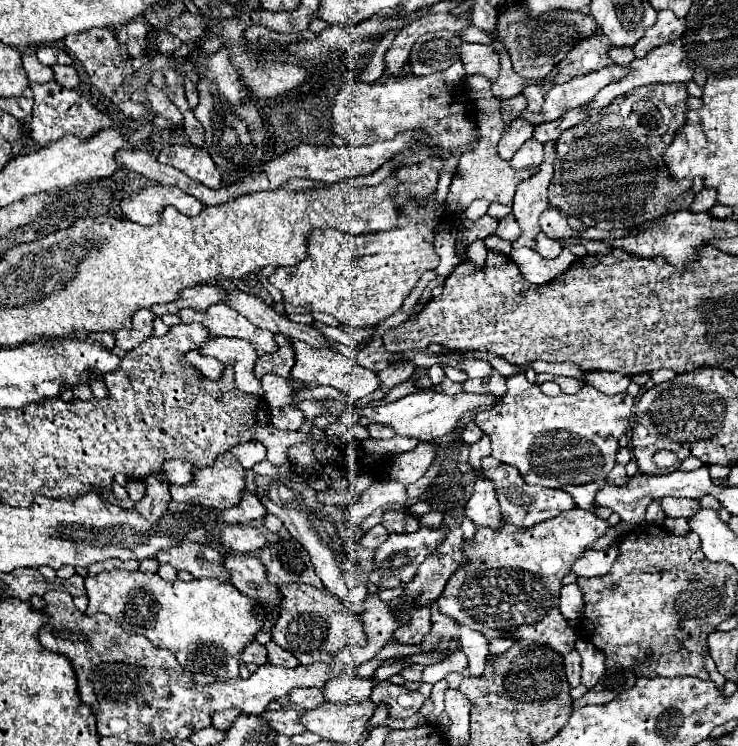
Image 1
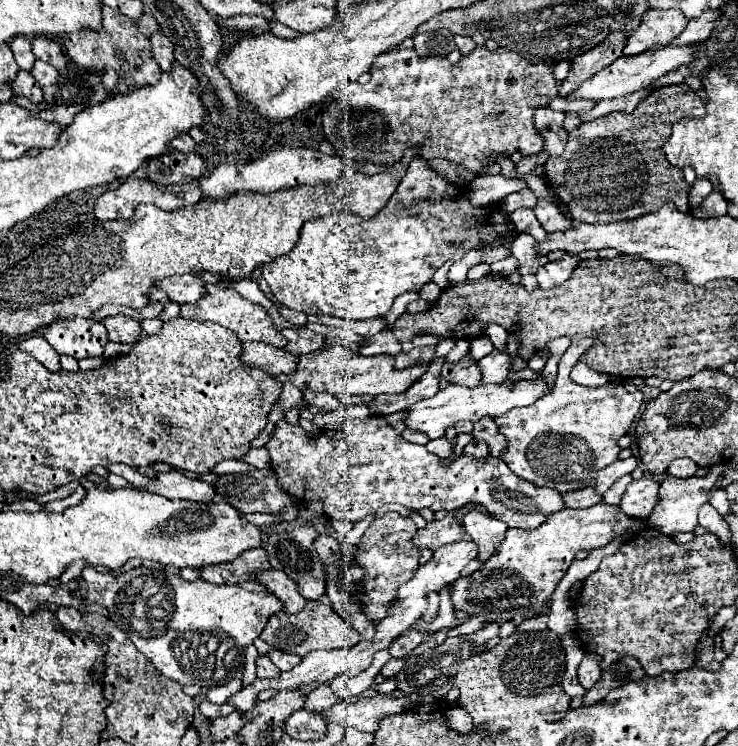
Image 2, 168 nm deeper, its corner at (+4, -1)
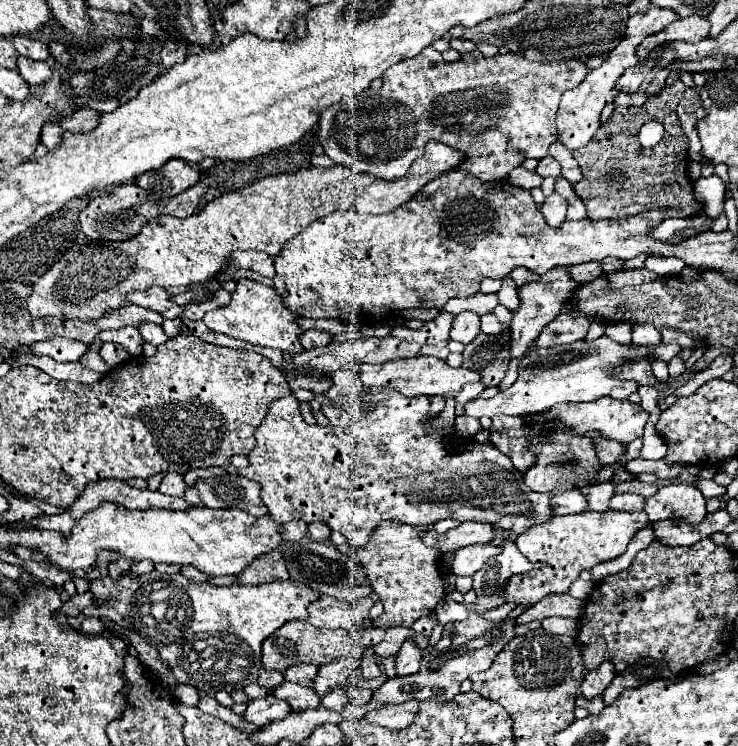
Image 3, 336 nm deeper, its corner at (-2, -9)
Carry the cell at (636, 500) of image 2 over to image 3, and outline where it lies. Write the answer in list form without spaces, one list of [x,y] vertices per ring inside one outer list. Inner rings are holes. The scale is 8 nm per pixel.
[[[616,494],[610,502],[612,510],[626,510],[626,512],[642,512],[644,510],[644,496],[640,494]]]

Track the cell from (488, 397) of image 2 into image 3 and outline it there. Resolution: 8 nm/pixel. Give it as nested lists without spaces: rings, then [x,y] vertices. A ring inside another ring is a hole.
[[[600,336],[598,340],[594,342],[584,342],[584,340],[578,340],[574,344],[568,344],[568,346],[552,346],[552,348],[538,348],[534,352],[530,352],[524,362],[520,362],[518,366],[518,380],[508,388],[508,390],[502,390],[500,394],[496,394],[494,398],[490,400],[484,400],[484,398],[476,398],[468,404],[464,404],[464,414],[466,416],[474,416],[474,418],[482,418],[482,416],[496,416],[496,414],[510,414],[510,416],[530,416],[530,414],[538,414],[538,412],[544,412],[548,410],[550,406],[558,404],[558,402],[590,402],[592,398],[602,398],[602,396],[612,396],[616,400],[626,400],[632,392],[638,390],[638,384],[632,382],[632,380],[618,380],[618,378],[610,378],[608,376],[608,368],[612,366],[620,366],[620,362],[626,362],[626,360],[636,360],[636,358],[654,358],[658,356],[660,360],[668,362],[672,356],[676,356],[680,352],[680,346],[676,344],[660,344],[660,346],[622,346],[606,336]]]

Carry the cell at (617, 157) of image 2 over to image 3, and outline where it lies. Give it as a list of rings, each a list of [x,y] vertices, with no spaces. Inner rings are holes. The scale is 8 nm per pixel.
[[[676,82],[666,86],[660,94],[648,96],[640,108],[616,108],[606,126],[596,132],[596,138],[574,152],[582,170],[582,180],[574,184],[574,192],[582,198],[590,220],[622,220],[652,208],[666,208],[670,218],[688,218],[702,210],[694,200],[694,186],[688,178],[688,156],[678,156],[680,140],[668,136],[668,150],[660,146],[664,135],[660,122],[676,110],[684,90],[686,86]]]

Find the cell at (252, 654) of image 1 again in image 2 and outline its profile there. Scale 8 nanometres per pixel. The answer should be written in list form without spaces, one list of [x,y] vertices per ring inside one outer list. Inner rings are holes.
[[[260,656],[256,660],[256,666],[258,666],[258,678],[278,678],[280,670],[270,662],[268,656]]]

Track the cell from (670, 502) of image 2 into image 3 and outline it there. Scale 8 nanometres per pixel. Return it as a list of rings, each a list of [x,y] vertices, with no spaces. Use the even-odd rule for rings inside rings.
[[[678,482],[662,486],[652,498],[646,498],[644,512],[650,522],[678,518],[690,526],[698,526],[706,516],[706,500],[696,486]]]

